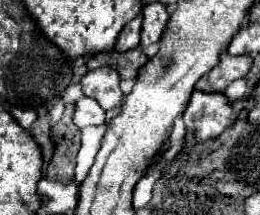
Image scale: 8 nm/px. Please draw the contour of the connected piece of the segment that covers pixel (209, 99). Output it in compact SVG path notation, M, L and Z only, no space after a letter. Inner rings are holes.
M195 91L183 113L183 121L187 129L185 141L201 143L213 139L219 133L223 133L235 119L237 115L233 113L223 93Z

